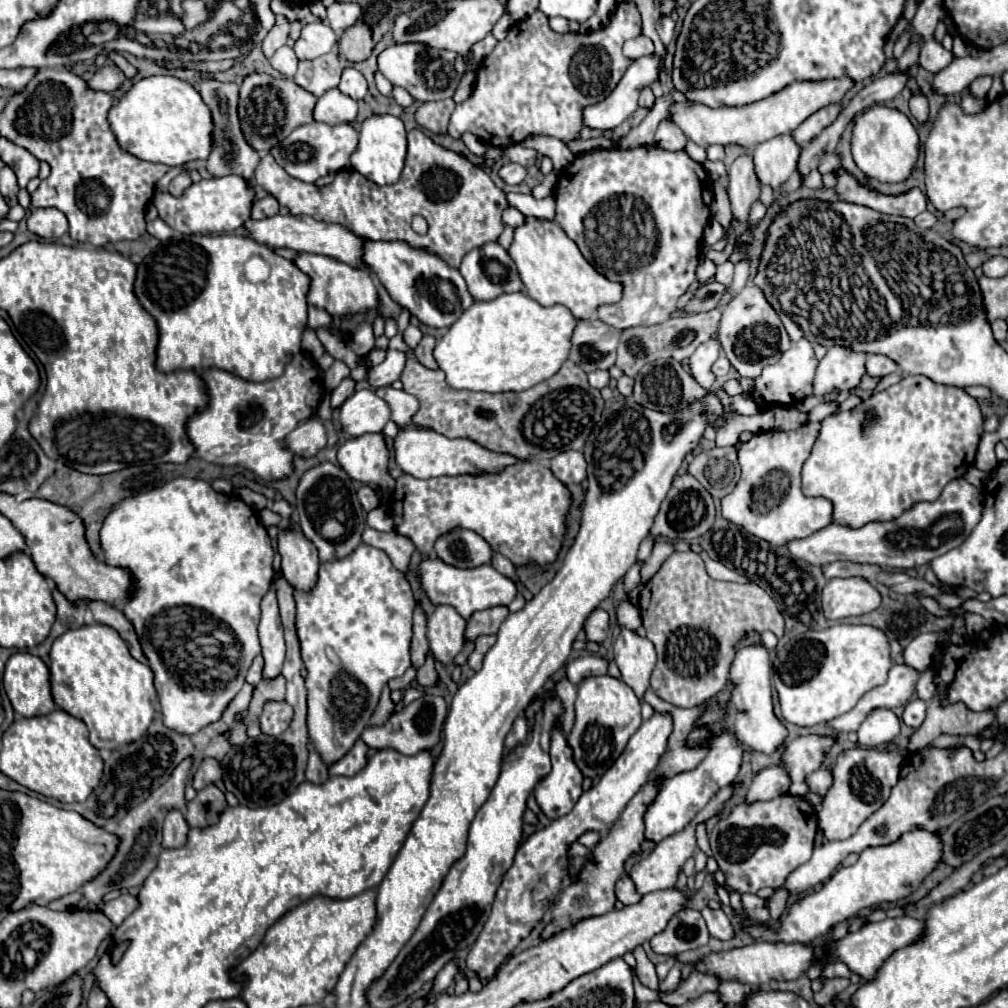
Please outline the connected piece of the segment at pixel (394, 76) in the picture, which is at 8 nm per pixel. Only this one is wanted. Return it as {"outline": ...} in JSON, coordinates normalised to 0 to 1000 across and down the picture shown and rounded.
{"outline":[[[401,43],[401,45],[387,45],[381,53],[375,57],[375,68],[377,72],[389,82],[399,88],[403,88],[413,100],[423,102],[423,100],[437,100],[442,96],[448,96],[450,90],[456,84],[456,78],[464,70],[474,68],[474,61],[470,59],[468,51],[464,55],[454,55],[448,51],[438,51],[438,49],[427,49],[417,43]]]}

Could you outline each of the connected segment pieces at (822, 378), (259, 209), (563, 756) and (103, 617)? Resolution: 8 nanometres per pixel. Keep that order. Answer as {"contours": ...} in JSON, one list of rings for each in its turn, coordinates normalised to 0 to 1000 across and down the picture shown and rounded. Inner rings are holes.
{"contours":[[[[827,342],[812,360],[808,374],[808,390],[817,392],[825,386],[847,386],[857,370],[859,350],[851,350],[841,344]]],[[[262,195],[256,197],[250,205],[250,213],[248,215],[272,215],[276,211],[276,199],[272,195]]],[[[556,723],[548,727],[548,765],[532,779],[530,791],[538,807],[550,814],[560,811],[577,789],[577,767],[567,755],[567,743]]],[[[87,596],[87,604],[91,606],[91,610],[93,610],[93,614],[97,618],[107,620],[107,622],[117,626],[117,630],[127,638],[127,646],[129,646],[129,650],[133,654],[145,658],[145,652],[143,652],[143,648],[139,644],[139,638],[137,638],[137,632],[133,628],[131,618],[115,602],[111,602],[111,600],[103,598],[103,596]]]]}

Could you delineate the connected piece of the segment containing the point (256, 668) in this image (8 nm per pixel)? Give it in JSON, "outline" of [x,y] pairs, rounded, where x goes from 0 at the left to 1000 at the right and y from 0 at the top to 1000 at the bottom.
{"outline":[[[256,650],[252,656],[250,656],[250,660],[248,660],[248,664],[246,664],[246,670],[244,670],[244,676],[248,678],[248,680],[256,680],[258,678],[258,674],[260,674],[260,662],[262,662],[262,654],[260,654],[260,650]]]}

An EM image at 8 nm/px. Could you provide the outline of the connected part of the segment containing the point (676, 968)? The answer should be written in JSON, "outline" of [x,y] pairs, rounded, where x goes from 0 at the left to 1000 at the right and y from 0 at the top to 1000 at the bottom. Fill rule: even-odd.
{"outline":[[[671,953],[669,958],[664,963],[662,969],[655,973],[655,977],[653,979],[654,983],[669,983],[669,981],[671,981],[676,971],[677,958],[678,955]]]}

